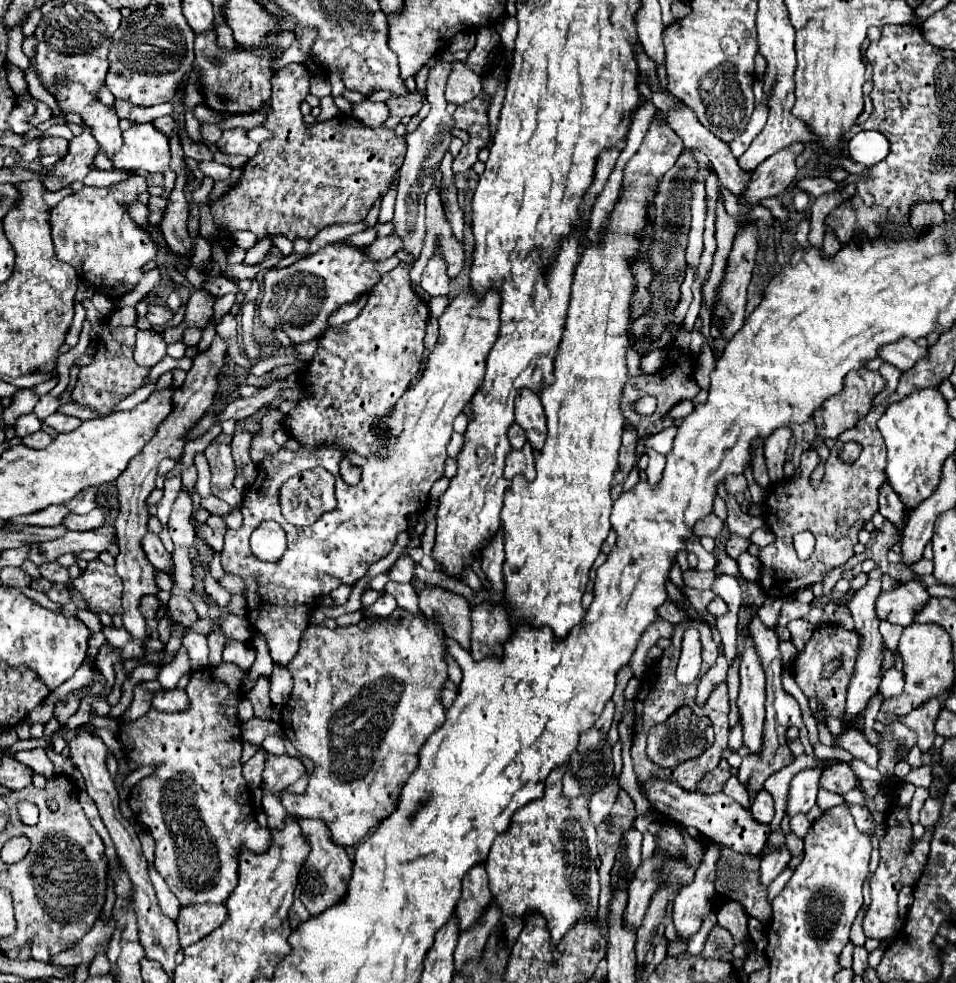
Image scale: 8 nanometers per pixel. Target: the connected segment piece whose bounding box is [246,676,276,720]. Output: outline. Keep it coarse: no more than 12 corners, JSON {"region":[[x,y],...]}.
{"region":[[260,676],[246,698],[258,718],[270,720],[270,678]]}

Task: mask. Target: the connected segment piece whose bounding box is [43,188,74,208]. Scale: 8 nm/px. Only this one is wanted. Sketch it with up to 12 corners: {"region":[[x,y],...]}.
{"region":[[63,188],[56,192],[45,189],[43,199],[50,208],[74,191]]}

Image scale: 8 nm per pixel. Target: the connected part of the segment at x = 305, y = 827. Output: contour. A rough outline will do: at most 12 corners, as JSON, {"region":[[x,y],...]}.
{"region":[[298,818],[310,854],[300,900],[312,916],[346,894],[352,860],[322,820]]}

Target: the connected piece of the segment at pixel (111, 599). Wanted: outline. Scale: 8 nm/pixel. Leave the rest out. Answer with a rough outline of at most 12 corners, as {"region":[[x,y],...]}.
{"region":[[90,560],[74,582],[90,612],[122,614],[114,566]]}

